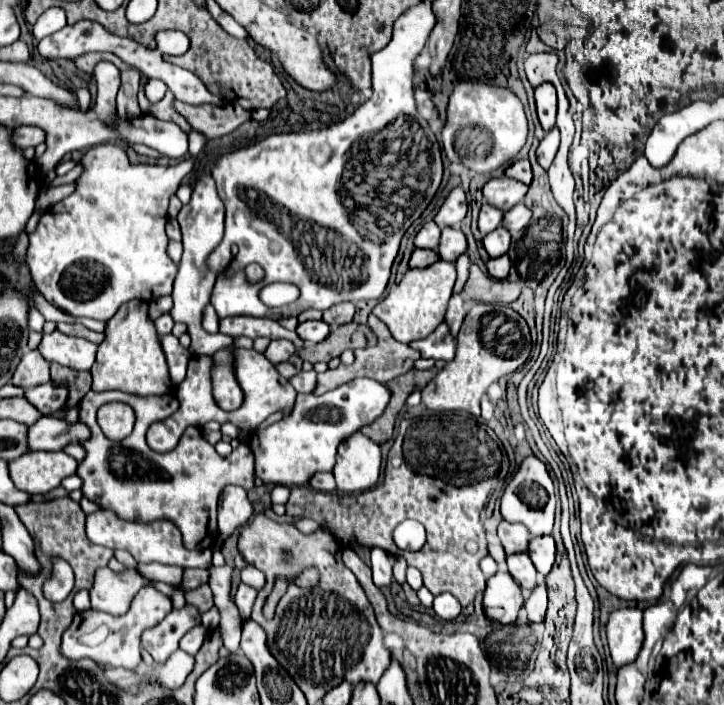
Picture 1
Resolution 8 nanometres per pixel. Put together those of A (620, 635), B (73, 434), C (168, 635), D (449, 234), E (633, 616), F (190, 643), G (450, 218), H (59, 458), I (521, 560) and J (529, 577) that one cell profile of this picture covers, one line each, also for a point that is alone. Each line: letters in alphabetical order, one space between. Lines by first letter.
A E
B
C
D
F
G
H
I J

